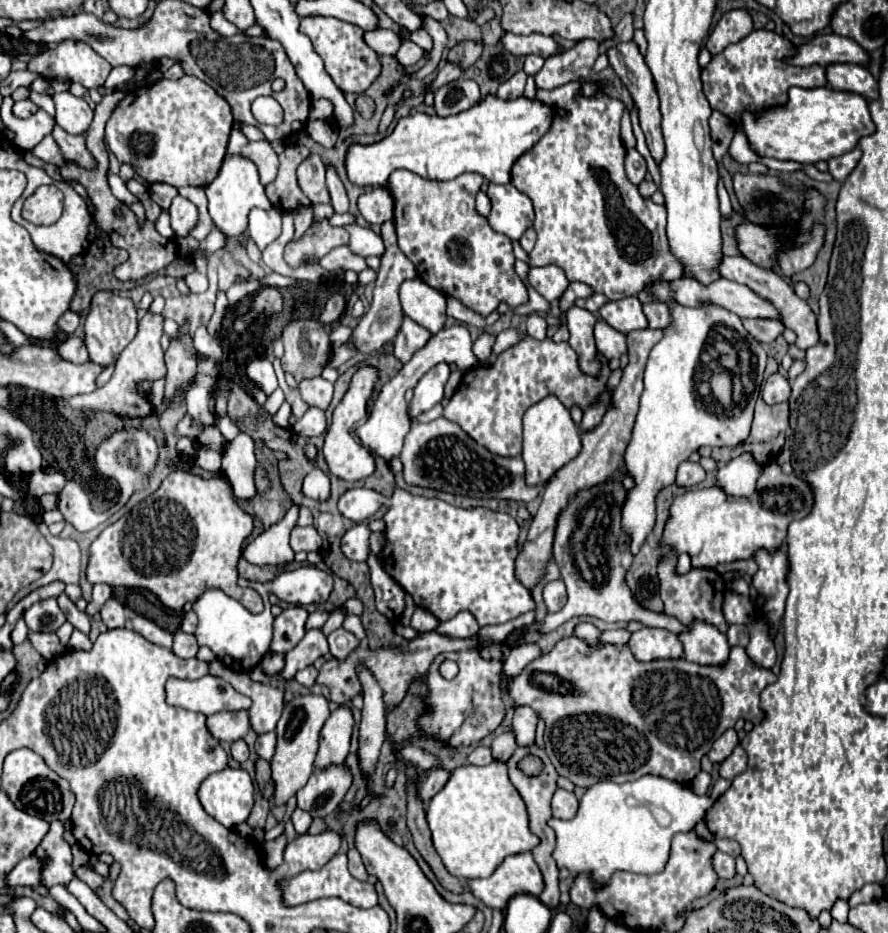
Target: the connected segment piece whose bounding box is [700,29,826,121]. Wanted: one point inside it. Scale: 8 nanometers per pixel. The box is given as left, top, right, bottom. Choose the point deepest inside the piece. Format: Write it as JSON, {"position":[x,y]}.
{"position":[751,74]}

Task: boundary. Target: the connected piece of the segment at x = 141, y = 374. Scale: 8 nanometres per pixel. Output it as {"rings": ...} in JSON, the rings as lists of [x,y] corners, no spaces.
{"rings":[[[146,313],[142,317],[142,321],[138,323],[138,335],[134,337],[134,341],[120,353],[118,361],[116,361],[116,369],[112,379],[92,391],[92,393],[84,393],[84,395],[74,395],[68,399],[68,403],[74,409],[84,409],[84,411],[108,411],[108,413],[118,413],[118,415],[136,415],[136,417],[146,417],[152,409],[150,403],[144,395],[140,395],[136,391],[138,381],[142,379],[158,379],[166,375],[166,365],[164,365],[164,351],[160,347],[160,337],[162,337],[162,315],[150,315]]]}

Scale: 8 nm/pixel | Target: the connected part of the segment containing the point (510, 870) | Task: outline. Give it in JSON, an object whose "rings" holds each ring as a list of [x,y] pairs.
{"rings":[[[518,853],[506,857],[490,877],[470,879],[468,889],[486,907],[504,909],[508,905],[508,899],[514,895],[540,895],[544,881],[532,853]]]}

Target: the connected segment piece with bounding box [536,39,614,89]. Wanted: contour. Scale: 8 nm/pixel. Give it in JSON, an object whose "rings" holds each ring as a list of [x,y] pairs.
{"rings":[[[582,39],[572,49],[564,49],[546,59],[544,67],[536,73],[538,89],[556,89],[570,81],[584,81],[600,53],[614,45],[614,41],[598,43],[594,39]]]}

